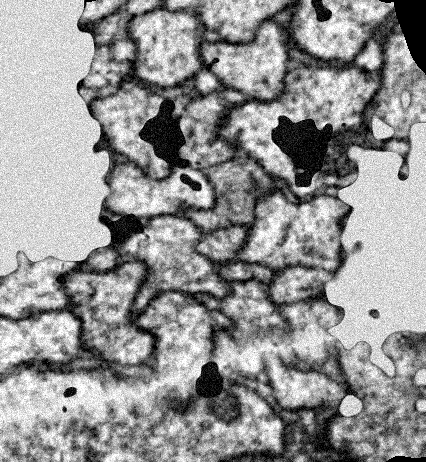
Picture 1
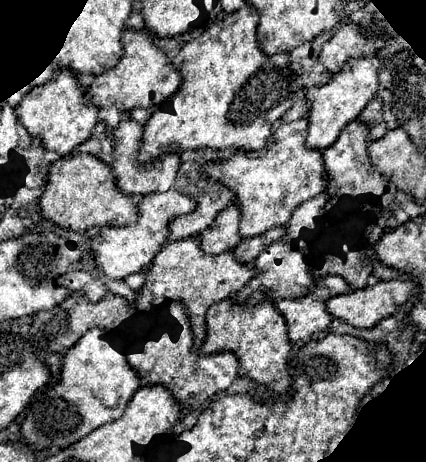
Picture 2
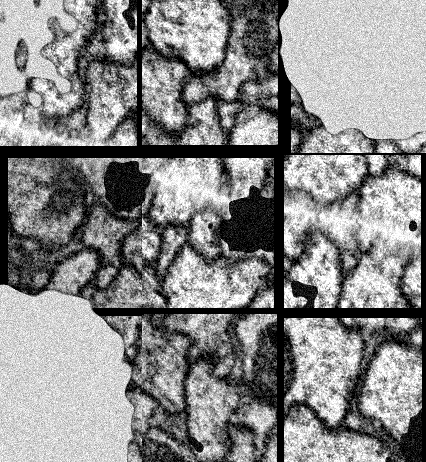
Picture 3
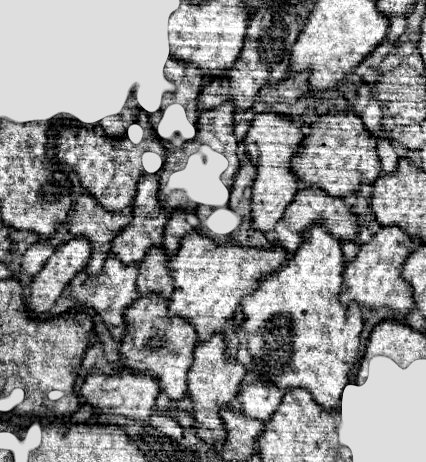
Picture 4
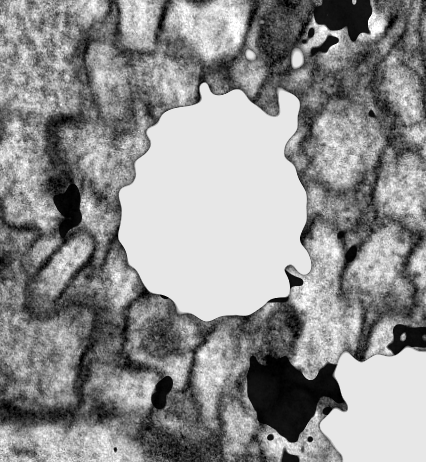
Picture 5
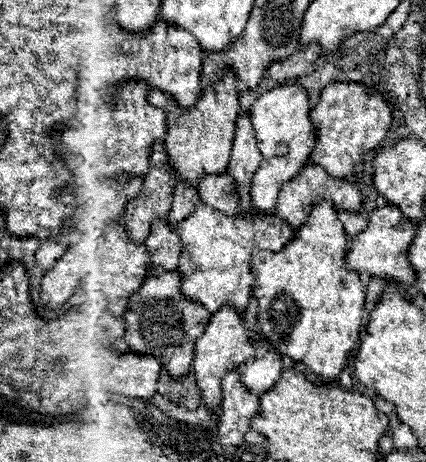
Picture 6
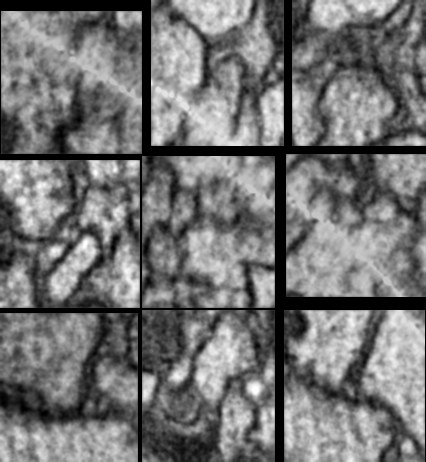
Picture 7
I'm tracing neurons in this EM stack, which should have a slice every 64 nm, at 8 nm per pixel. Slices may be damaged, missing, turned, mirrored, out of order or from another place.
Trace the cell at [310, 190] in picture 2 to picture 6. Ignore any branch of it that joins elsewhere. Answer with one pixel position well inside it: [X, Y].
[215, 260]

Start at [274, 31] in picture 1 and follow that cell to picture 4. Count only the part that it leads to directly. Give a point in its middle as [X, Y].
[374, 281]

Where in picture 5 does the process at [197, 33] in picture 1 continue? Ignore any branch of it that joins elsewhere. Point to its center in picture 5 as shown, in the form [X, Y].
[405, 190]

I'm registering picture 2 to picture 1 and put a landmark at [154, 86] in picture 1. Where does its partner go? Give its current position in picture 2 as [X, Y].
[81, 149]

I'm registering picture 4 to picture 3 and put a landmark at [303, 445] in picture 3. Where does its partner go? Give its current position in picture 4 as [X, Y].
[301, 433]

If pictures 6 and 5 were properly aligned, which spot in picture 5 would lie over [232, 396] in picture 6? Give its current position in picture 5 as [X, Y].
[233, 406]

